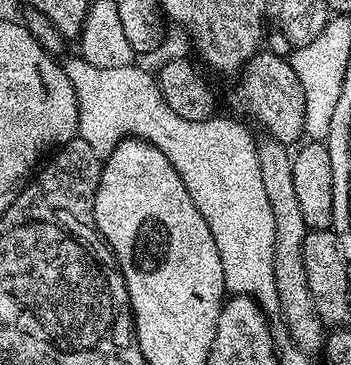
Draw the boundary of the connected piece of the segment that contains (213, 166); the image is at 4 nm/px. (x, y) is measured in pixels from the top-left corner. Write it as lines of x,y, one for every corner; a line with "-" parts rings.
73,54
69,61
64,61
63,67
75,90
80,140
87,142
87,146
103,158
110,156
122,140
130,138
145,140
159,149
167,162
175,166
179,178
183,178
183,186
187,186
191,202
199,206
199,214
203,214
203,222
207,222
207,230
211,230
211,238
215,238
219,262
223,262
226,293
249,296
266,314
280,313
279,290
275,290
275,214
271,214
271,202
267,202
267,190
263,187
263,174
259,174
258,137
253,137
237,120
214,118
187,122
187,118
179,118
179,114
167,106
156,75
137,68
136,63
100,68

